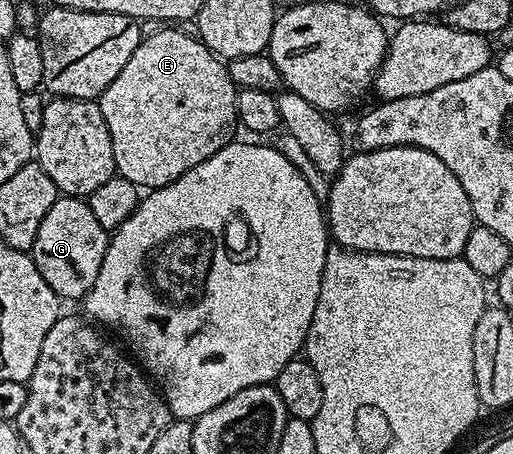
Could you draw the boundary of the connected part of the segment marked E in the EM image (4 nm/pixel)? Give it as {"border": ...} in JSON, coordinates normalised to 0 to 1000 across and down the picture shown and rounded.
{"border":[[[333,55],[320,59],[326,59],[320,68],[302,68],[288,86],[287,79],[273,84],[267,108],[259,108],[259,126],[251,126],[251,134],[244,134],[244,152],[236,152],[236,161],[228,161],[228,170],[220,170],[216,185],[207,192],[189,220],[220,311],[220,355],[226,379],[273,416],[320,412],[345,399],[345,390],[353,390],[353,381],[368,381],[368,372],[376,372],[376,363],[392,363],[392,355],[415,346],[415,337],[441,324],[444,315],[452,313],[456,297],[450,295],[456,293],[458,280],[462,289],[462,231],[458,229],[462,194],[446,170],[442,139],[413,117],[378,75],[363,77],[357,68],[339,68],[333,62],[339,57]]]}

